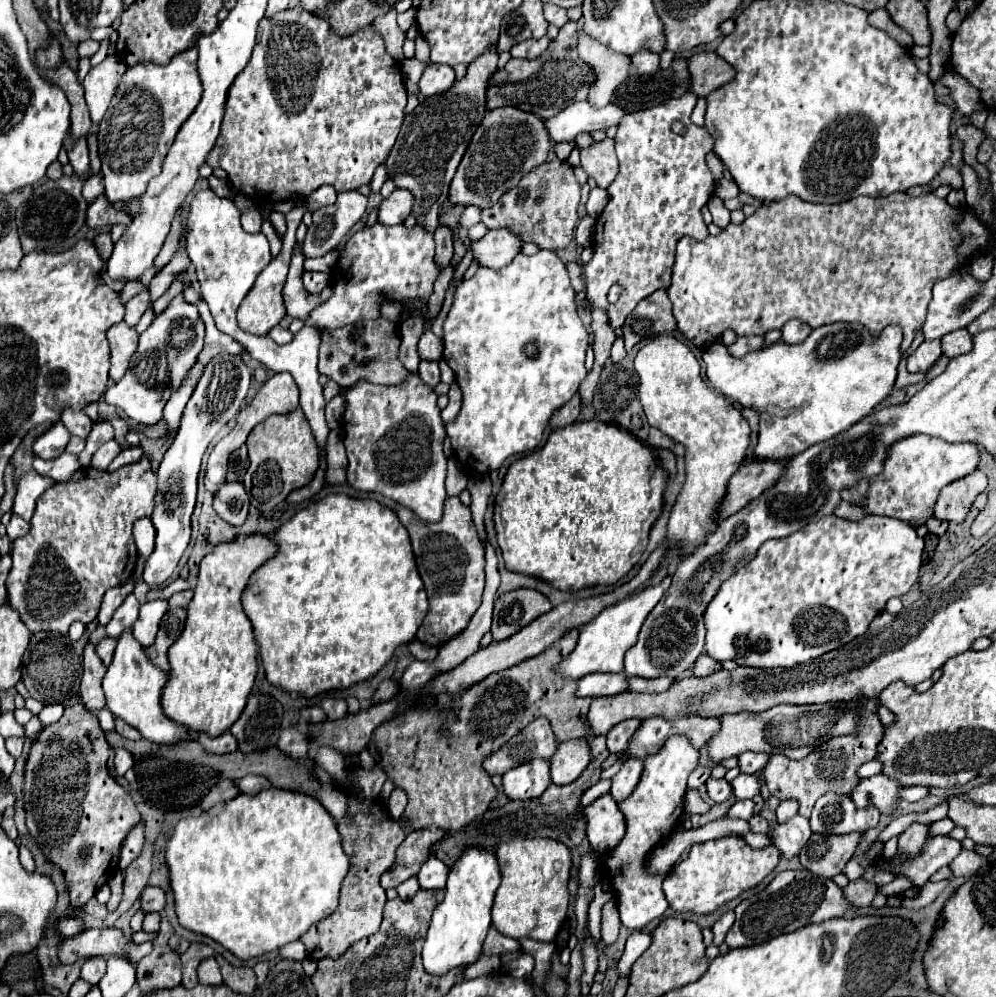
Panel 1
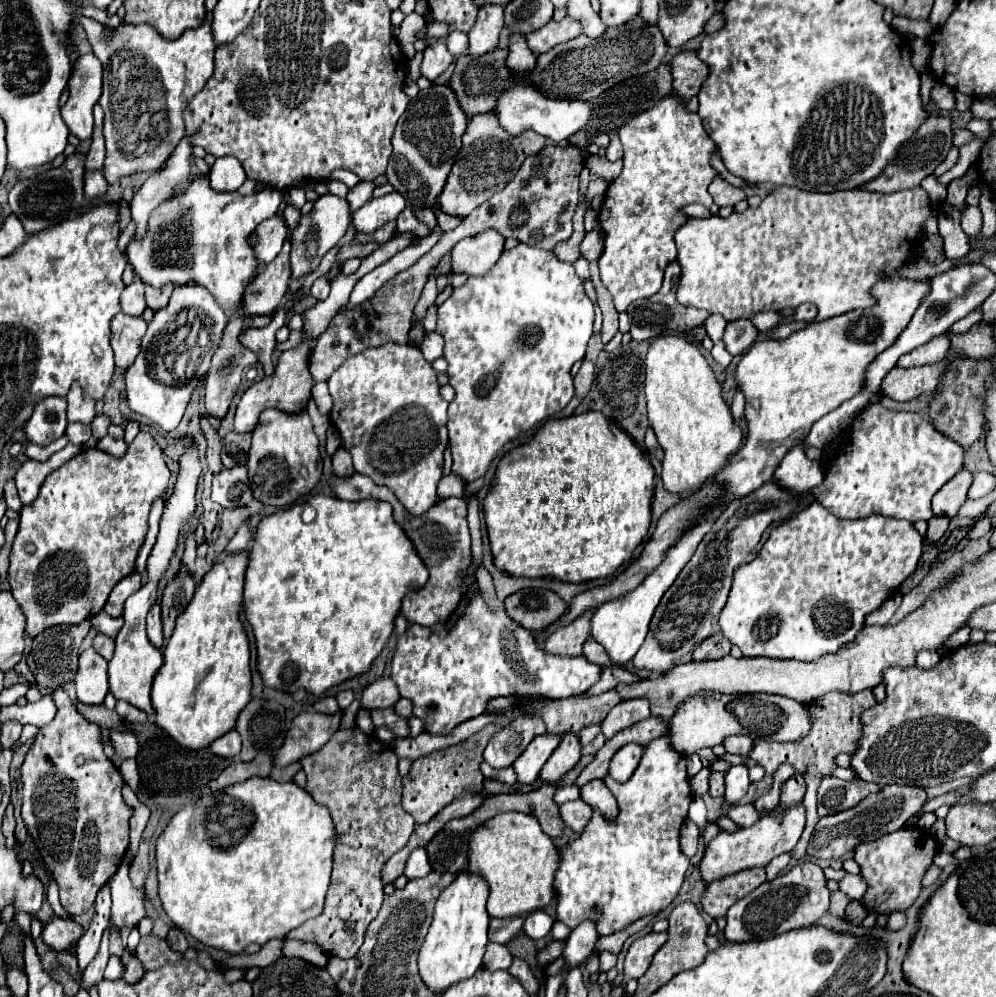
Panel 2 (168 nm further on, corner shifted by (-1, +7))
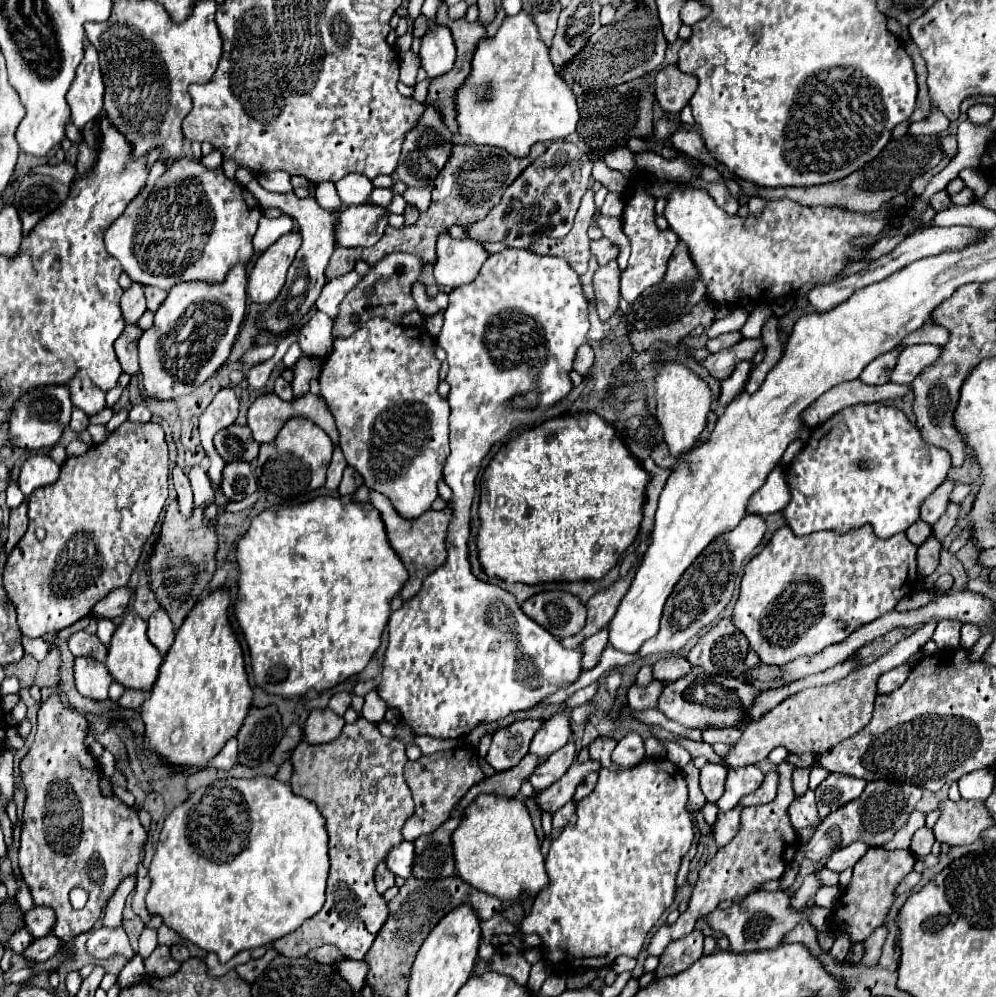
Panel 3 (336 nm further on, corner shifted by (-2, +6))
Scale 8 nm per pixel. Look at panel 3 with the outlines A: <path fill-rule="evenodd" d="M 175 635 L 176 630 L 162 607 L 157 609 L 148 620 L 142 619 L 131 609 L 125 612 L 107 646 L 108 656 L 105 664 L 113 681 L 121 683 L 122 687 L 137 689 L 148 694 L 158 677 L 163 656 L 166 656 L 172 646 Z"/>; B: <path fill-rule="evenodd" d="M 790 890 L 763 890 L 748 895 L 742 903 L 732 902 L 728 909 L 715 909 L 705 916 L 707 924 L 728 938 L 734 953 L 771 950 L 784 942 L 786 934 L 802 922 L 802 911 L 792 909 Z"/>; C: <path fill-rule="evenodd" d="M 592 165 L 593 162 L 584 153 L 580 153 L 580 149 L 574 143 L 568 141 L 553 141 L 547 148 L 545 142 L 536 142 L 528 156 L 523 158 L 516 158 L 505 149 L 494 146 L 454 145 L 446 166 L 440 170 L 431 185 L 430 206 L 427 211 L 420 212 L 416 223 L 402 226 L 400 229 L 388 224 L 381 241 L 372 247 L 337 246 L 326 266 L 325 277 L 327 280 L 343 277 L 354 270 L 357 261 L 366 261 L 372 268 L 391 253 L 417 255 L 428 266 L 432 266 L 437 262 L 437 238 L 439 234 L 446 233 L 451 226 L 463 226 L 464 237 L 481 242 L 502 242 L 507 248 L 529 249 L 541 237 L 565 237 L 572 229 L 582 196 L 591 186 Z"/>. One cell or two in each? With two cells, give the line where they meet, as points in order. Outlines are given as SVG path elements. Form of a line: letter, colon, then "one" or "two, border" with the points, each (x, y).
A: two, border (147, 620), (147, 639), (163, 655)
B: one
C: two, border (546, 148), (505, 189), (499, 202), (487, 214), (481, 219), (463, 226)

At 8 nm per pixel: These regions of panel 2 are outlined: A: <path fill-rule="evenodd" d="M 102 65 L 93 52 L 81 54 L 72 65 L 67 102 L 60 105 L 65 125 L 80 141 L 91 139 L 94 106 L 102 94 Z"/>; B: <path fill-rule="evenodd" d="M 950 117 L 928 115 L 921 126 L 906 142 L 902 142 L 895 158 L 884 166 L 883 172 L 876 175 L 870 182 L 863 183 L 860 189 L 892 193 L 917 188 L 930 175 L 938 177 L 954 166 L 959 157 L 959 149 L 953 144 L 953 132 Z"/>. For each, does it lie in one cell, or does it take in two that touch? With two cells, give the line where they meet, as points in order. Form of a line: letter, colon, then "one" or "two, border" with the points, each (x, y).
A: one
B: two, border (953, 144), (932, 170), (932, 174)

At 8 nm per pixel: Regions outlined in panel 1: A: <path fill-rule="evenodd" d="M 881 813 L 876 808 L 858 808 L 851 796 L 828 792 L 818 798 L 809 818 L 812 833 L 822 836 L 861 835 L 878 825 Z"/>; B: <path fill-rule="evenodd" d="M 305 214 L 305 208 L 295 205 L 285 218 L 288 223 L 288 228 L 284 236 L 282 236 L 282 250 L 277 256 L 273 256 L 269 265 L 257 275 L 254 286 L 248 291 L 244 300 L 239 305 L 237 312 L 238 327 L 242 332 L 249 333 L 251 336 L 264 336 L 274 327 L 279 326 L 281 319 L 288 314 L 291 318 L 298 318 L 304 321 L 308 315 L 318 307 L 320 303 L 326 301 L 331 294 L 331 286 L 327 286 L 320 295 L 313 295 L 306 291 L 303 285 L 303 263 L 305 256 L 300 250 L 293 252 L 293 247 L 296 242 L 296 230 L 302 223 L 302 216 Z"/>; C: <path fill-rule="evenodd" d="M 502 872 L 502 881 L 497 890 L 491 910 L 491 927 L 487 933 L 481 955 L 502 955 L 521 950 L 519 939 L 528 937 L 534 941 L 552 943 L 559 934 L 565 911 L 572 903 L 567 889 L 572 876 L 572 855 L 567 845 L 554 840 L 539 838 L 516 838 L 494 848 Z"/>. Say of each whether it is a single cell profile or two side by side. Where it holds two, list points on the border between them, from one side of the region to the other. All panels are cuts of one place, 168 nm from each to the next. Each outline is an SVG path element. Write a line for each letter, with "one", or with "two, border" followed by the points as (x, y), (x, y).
A: one
B: two, border (293, 252), (290, 256), (288, 270), (282, 286), (282, 300), (287, 313)
C: two, border (491, 926), (493, 925), (503, 934), (518, 940)

